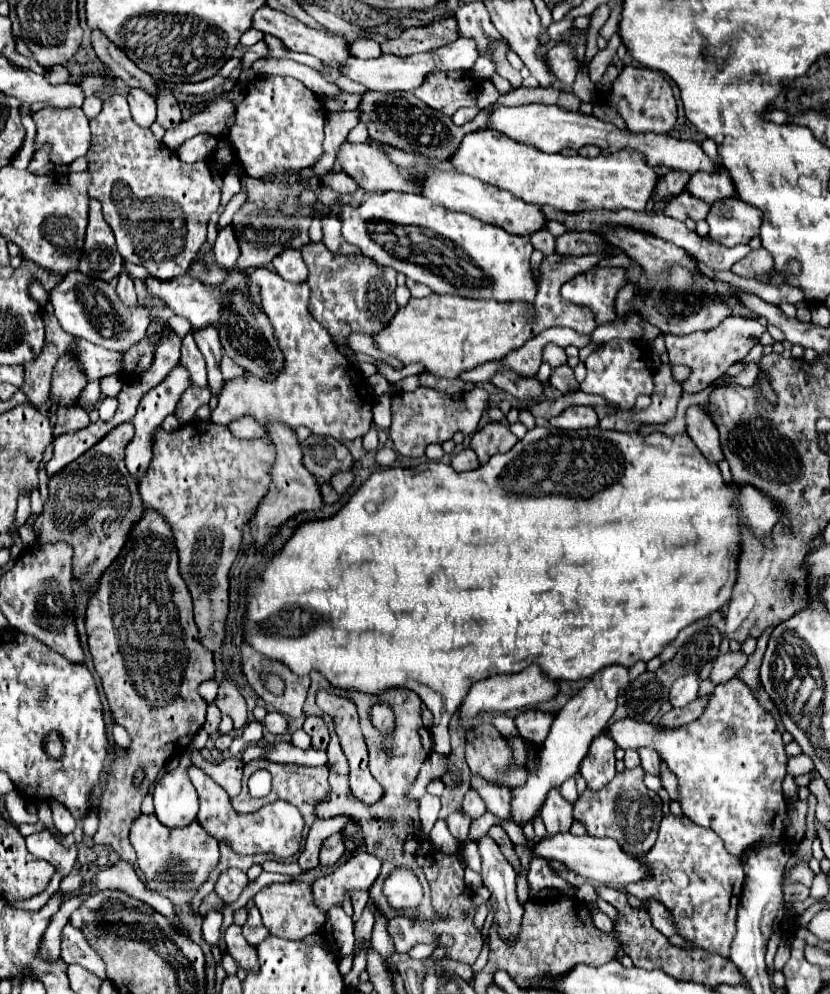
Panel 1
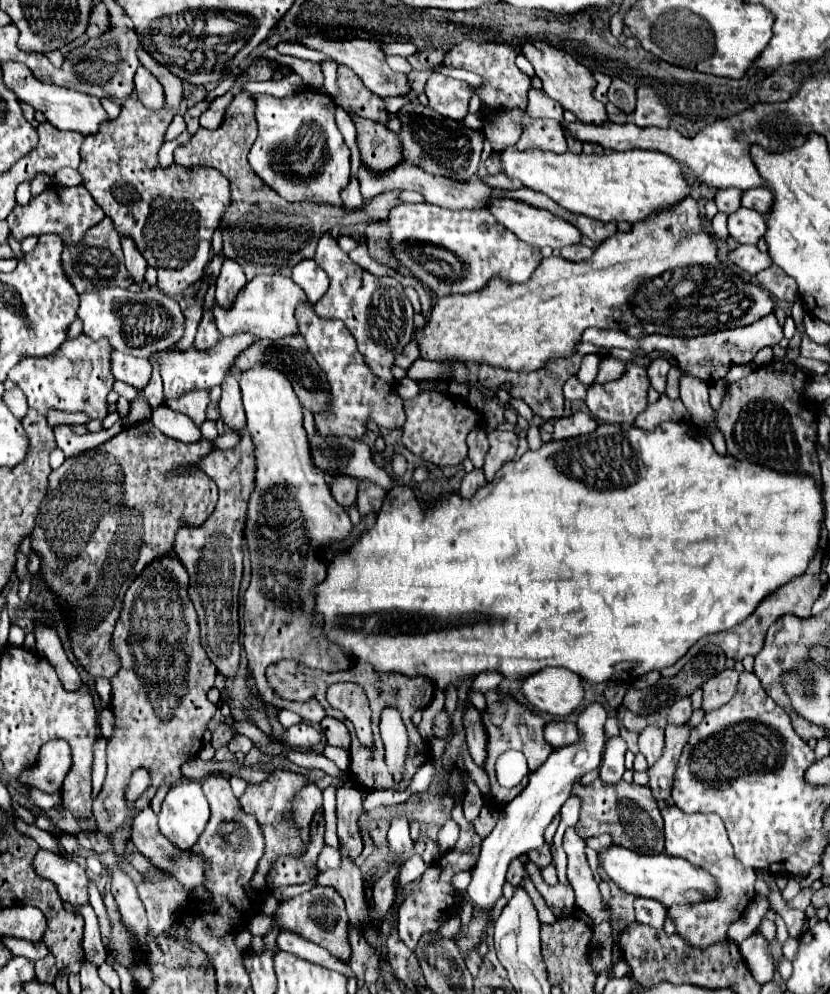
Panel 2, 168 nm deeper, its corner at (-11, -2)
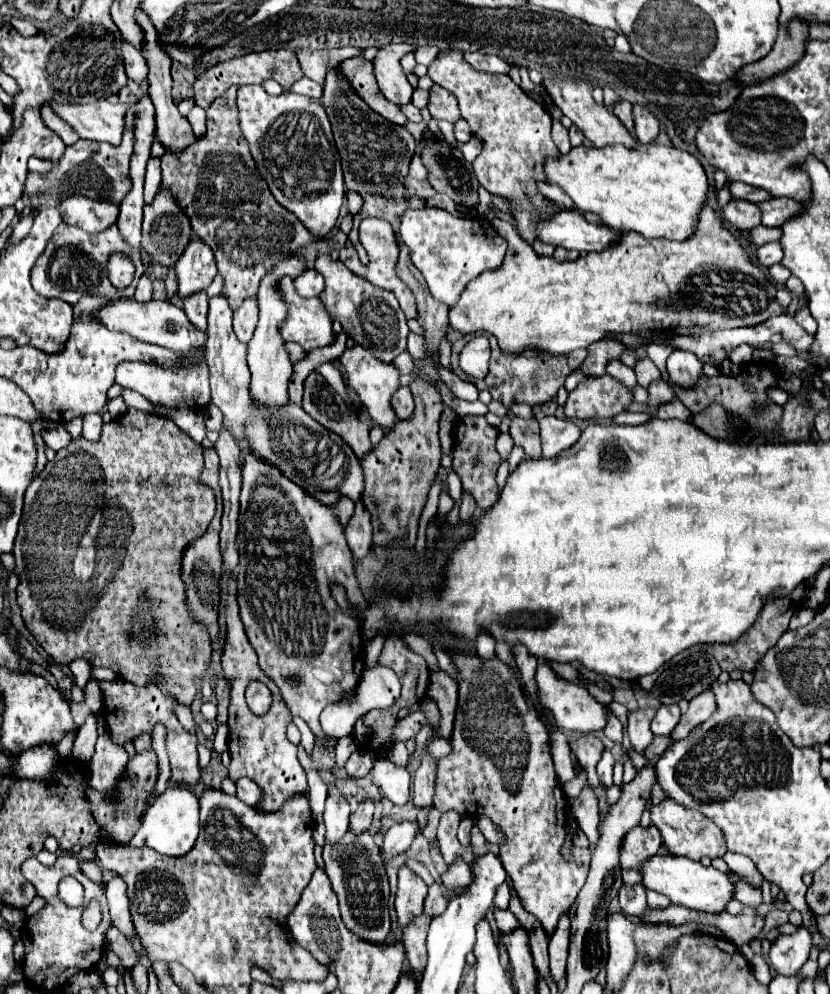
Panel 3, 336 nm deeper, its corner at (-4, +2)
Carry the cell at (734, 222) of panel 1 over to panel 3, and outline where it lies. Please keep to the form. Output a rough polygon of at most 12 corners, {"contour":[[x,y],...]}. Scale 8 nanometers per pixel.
{"contour":[[736,200],[724,206],[724,218],[738,230],[760,224],[752,202]]}

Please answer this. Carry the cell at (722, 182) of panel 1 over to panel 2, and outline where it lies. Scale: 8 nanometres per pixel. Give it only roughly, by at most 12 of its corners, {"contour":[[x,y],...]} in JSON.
{"contour":[[767,188],[743,192],[743,206],[769,214],[773,192]]}

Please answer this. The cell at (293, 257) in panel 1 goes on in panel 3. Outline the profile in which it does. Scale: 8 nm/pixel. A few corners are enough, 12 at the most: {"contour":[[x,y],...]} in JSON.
{"contour":[[314,268],[296,276],[296,292],[304,298],[320,296],[324,278]]}

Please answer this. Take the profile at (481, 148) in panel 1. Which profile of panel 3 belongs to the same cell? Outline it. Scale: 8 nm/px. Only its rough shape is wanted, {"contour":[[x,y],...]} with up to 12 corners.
{"contour":[[660,144],[546,156],[580,212],[688,238],[708,178]]}

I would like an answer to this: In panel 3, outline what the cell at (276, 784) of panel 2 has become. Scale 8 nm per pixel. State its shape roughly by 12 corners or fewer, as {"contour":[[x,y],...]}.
{"contour":[[240,778],[236,796],[248,806],[260,804],[264,792],[250,778]]}

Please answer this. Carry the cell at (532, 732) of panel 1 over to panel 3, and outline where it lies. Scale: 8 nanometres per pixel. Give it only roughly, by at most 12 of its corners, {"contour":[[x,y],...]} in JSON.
{"contour":[[594,734],[570,738],[578,764],[588,768],[588,784],[604,787],[595,768],[604,744]]}

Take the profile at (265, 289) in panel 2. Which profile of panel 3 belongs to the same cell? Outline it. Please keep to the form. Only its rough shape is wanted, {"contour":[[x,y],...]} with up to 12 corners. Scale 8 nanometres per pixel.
{"contour":[[292,280],[276,286],[288,316],[284,340],[306,352],[334,340],[332,320],[318,298],[296,294]]}

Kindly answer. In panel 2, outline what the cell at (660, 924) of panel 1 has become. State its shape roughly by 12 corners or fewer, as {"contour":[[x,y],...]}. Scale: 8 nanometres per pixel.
{"contour":[[637,898],[639,924],[663,928],[667,908],[655,900]]}

